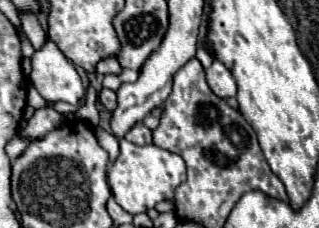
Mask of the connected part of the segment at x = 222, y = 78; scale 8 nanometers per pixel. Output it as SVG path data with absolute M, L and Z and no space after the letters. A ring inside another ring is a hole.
M214 60L214 64L206 70L206 80L216 96L220 98L236 96L236 80L222 62Z

